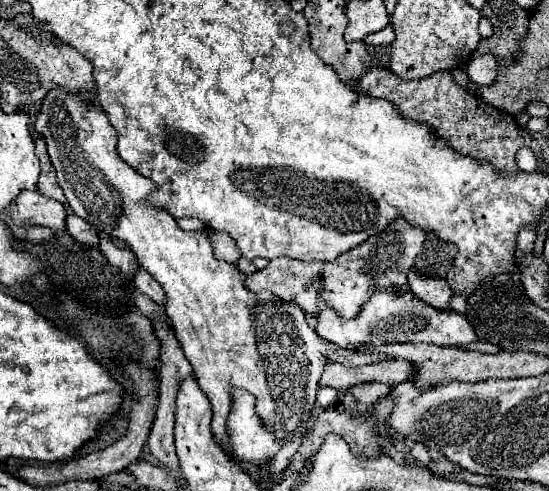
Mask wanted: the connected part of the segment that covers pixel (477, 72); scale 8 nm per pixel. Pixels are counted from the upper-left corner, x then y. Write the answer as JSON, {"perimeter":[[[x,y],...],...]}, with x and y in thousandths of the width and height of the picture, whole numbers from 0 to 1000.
{"perimeter":[[[882,110],[882,114],[867,114],[856,122],[852,130],[852,151],[856,163],[867,171],[900,171],[905,155],[907,130],[900,114],[894,110]]]}

